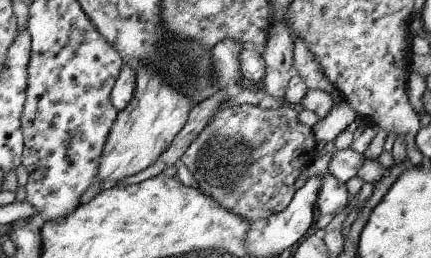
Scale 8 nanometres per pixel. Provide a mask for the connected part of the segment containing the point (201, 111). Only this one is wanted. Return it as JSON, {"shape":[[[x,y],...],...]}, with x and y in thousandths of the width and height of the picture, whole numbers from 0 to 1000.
{"shape":[[[508,349],[480,388],[466,391],[452,407],[436,442],[436,461],[425,484],[425,496],[406,523],[397,547],[392,574],[378,597],[369,601],[362,624],[355,624],[336,659],[304,678],[285,698],[295,717],[318,713],[334,698],[355,690],[374,674],[390,643],[411,636],[411,620],[441,570],[448,539],[469,508],[480,477],[501,438],[503,415],[522,376],[522,353]]]}

